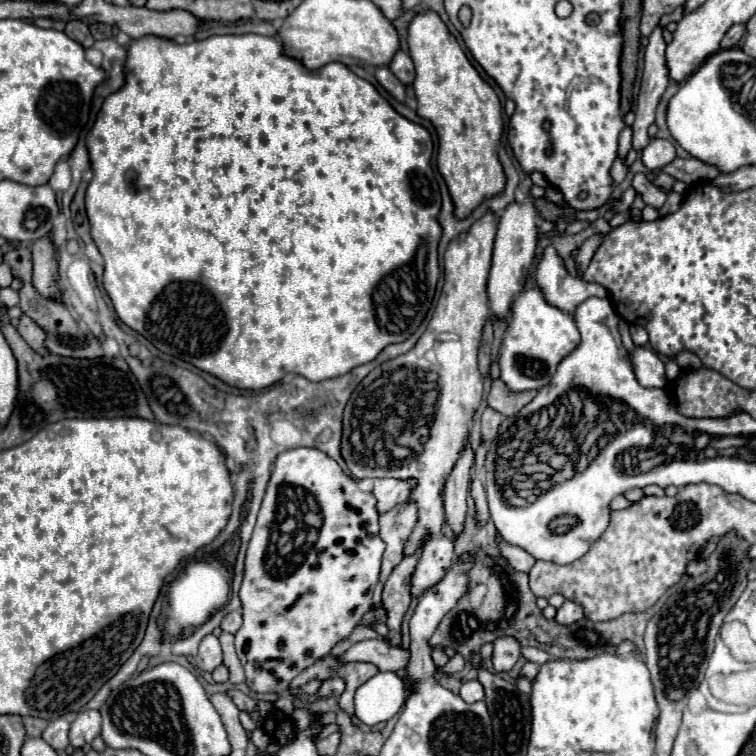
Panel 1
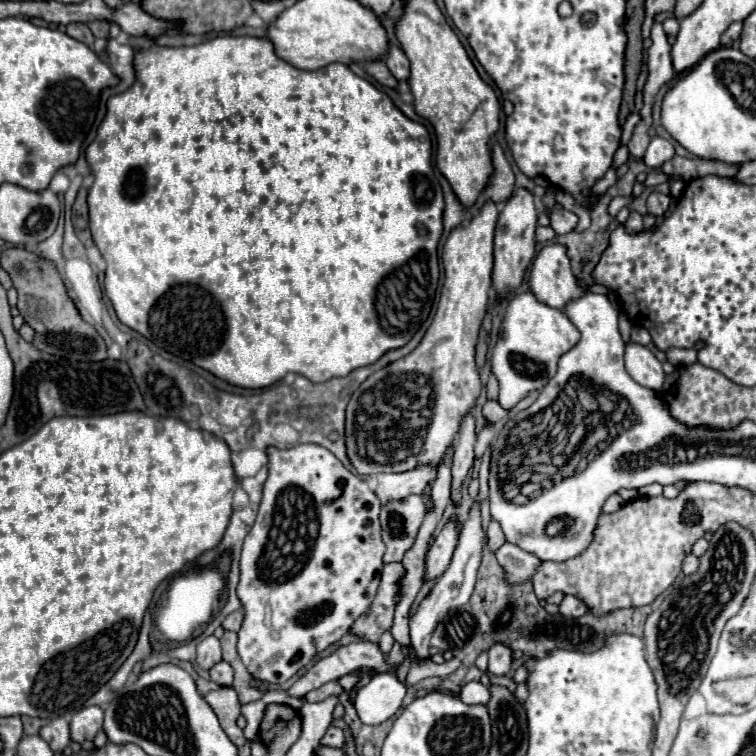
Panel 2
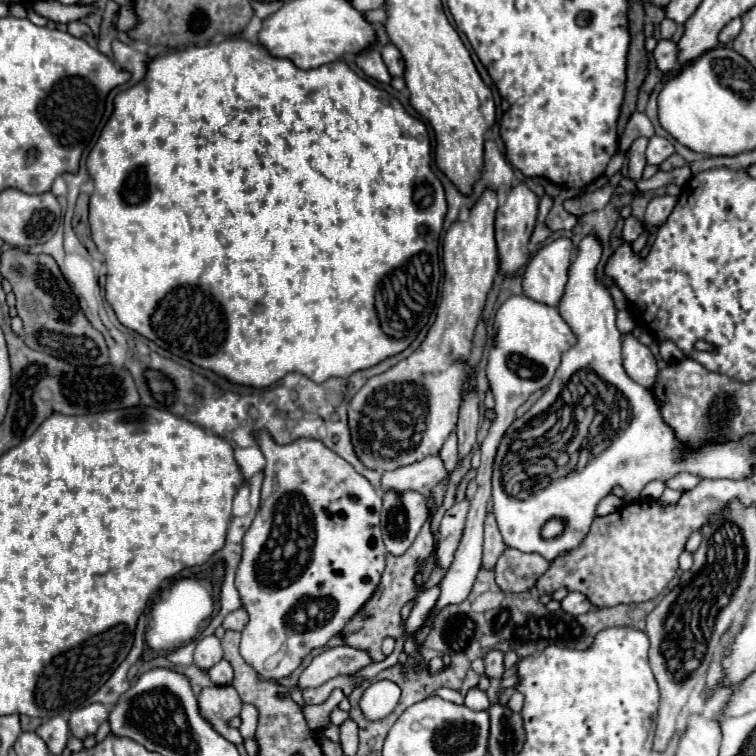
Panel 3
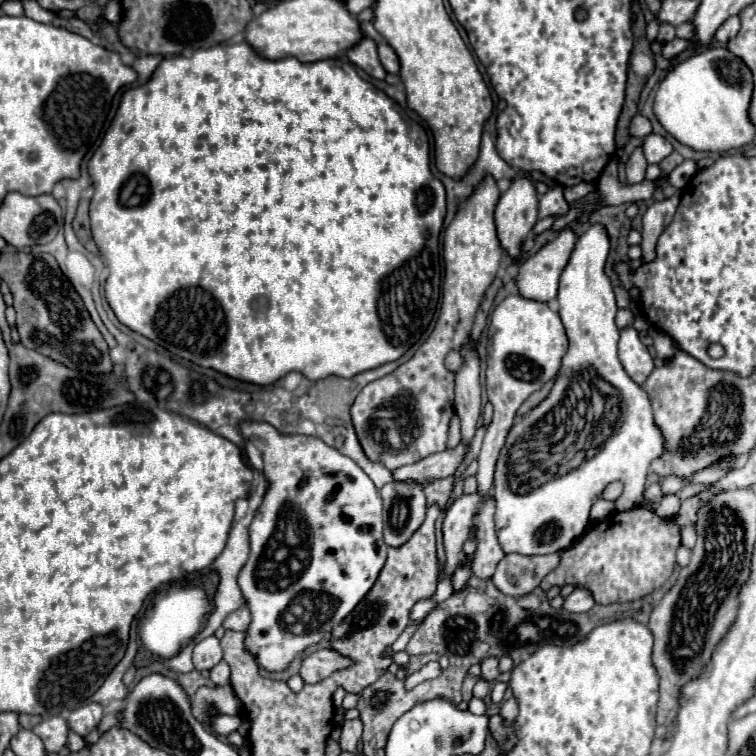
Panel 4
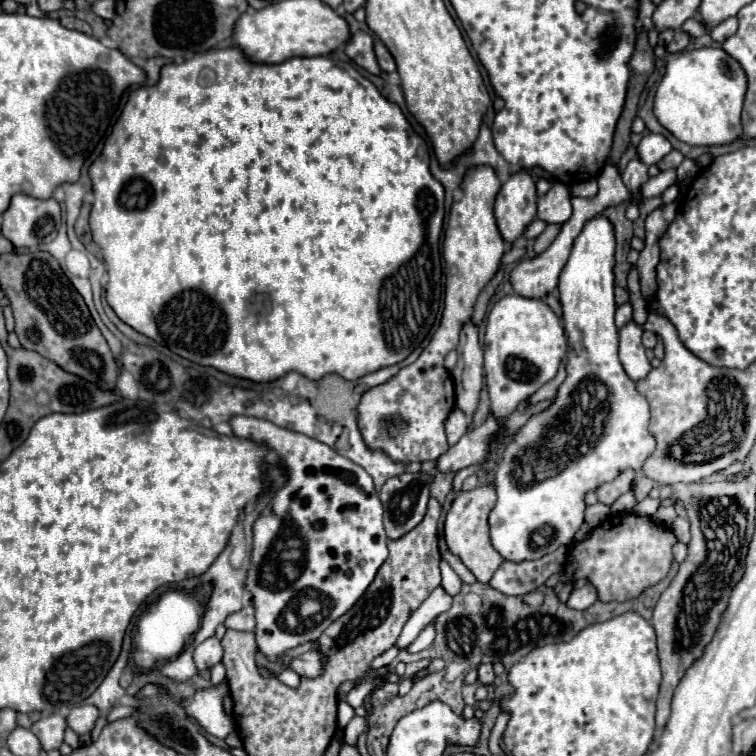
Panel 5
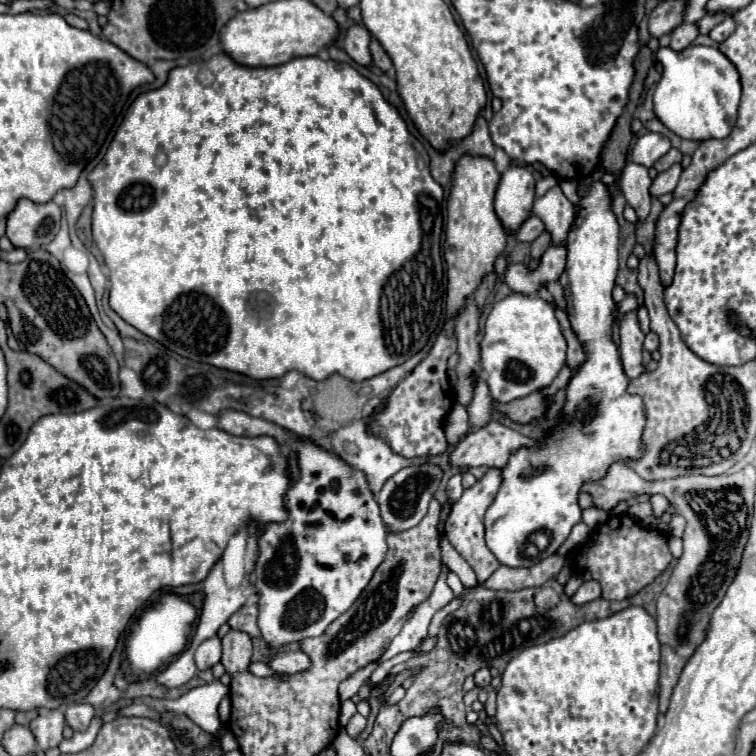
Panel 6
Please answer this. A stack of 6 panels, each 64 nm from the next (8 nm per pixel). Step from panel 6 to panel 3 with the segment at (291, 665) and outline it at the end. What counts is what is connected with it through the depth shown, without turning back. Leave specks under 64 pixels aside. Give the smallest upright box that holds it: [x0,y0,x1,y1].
[298,646,372,690]

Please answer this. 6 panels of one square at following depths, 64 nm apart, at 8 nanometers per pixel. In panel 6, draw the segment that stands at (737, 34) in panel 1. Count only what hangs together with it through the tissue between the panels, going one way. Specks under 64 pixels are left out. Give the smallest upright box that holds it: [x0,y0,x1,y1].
[710,16,736,42]

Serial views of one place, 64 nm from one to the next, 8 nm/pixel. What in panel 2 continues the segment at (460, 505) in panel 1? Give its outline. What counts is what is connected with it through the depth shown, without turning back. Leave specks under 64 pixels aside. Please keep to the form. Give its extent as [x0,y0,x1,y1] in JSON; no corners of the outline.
[450,416,476,506]

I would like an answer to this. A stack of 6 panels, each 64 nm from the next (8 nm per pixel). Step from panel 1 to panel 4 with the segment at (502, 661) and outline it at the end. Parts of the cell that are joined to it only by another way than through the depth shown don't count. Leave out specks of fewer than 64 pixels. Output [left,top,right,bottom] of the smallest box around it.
[482,656,500,682]

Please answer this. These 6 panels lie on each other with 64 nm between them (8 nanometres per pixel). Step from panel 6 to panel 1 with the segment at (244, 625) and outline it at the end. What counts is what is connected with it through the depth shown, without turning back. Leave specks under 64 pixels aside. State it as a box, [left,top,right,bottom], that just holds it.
[220,610,242,634]

